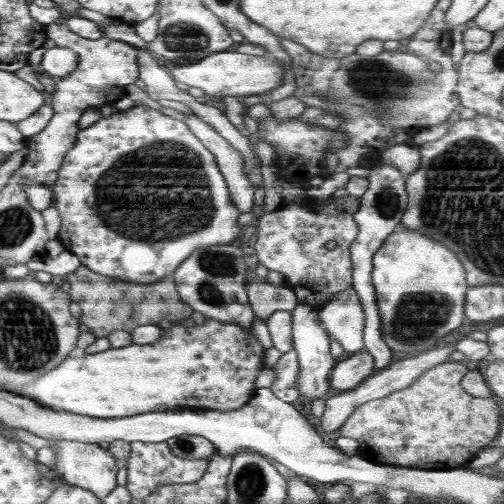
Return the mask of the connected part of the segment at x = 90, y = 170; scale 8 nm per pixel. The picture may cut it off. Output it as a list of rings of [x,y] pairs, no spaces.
[[[143,104],[125,111],[114,111],[110,117],[102,117],[88,128],[80,129],[73,148],[64,156],[58,175],[53,186],[56,196],[55,206],[61,218],[59,241],[64,246],[64,250],[78,256],[85,268],[103,276],[140,284],[160,281],[166,276],[172,275],[196,248],[232,243],[242,234],[243,228],[238,224],[239,212],[231,202],[226,179],[218,169],[214,154],[200,143],[184,121],[171,118]]]

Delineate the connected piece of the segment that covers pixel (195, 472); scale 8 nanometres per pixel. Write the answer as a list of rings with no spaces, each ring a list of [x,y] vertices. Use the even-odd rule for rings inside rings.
[[[166,441],[151,443],[131,442],[130,456],[126,459],[125,464],[126,470],[128,470],[126,488],[132,498],[140,500],[150,495],[156,489],[156,485],[190,484],[196,482],[206,472],[209,460],[216,455],[217,452],[215,450],[214,454],[209,457],[198,460],[184,460],[182,457],[172,453]]]

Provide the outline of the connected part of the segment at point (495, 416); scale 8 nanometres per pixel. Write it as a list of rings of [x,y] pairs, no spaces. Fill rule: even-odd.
[[[444,361],[420,374],[412,384],[392,394],[359,404],[354,413],[339,428],[340,436],[354,438],[360,444],[360,457],[380,465],[398,465],[421,469],[467,466],[481,449],[498,436],[501,405],[490,398],[476,398],[461,386],[461,378],[468,372],[465,362]]]

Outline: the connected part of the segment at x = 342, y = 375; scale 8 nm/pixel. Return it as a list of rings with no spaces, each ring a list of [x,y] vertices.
[[[358,351],[334,364],[329,384],[338,391],[353,389],[374,371],[374,357],[368,351]]]

